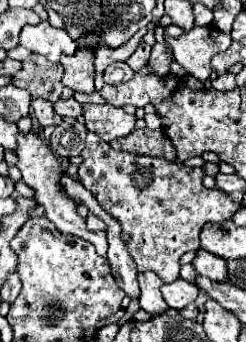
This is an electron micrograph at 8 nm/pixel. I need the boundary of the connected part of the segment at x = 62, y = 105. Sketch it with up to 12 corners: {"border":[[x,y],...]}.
{"border":[[59,98],[55,112],[59,116],[81,116],[81,104],[75,98]]}

